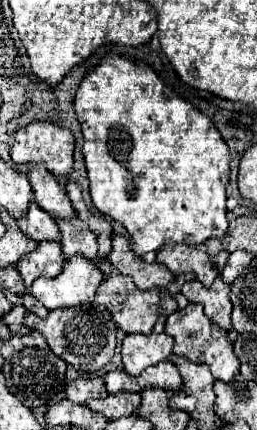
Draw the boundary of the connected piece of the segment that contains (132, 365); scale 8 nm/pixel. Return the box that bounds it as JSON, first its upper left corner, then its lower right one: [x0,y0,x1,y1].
[122,317,174,377]

